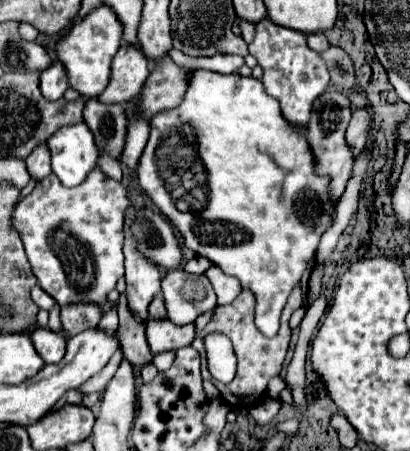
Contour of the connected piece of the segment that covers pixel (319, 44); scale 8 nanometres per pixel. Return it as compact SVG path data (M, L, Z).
M311 34L311 36L307 36L307 46L313 50L313 52L317 52L317 54L321 54L321 52L325 52L325 48L329 48L329 42L327 42L327 38L325 38L325 34Z

